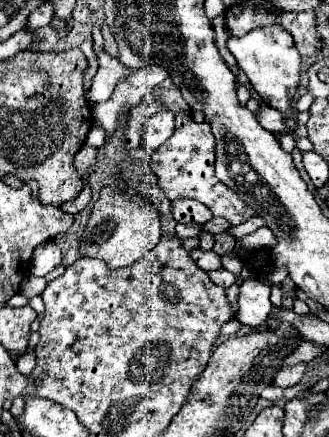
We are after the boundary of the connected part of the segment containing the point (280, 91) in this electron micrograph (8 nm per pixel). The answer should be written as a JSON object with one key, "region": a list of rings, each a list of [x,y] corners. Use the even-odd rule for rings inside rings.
{"region":[[[280,25],[270,27],[258,27],[252,33],[246,33],[244,37],[228,39],[228,51],[234,55],[238,67],[246,73],[250,85],[260,95],[262,103],[282,113],[284,123],[290,131],[296,131],[296,119],[292,117],[292,99],[296,95],[298,83],[300,83],[300,53],[292,43],[292,35],[286,33]]]}

